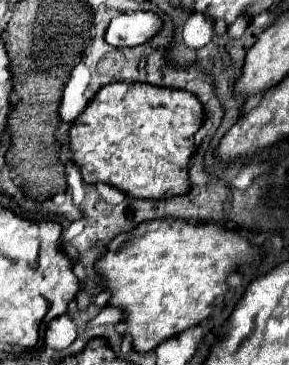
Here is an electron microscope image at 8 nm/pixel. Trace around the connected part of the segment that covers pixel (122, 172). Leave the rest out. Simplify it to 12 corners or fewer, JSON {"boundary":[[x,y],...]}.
{"boundary":[[107,84],[71,128],[85,182],[191,190],[203,104]]}

